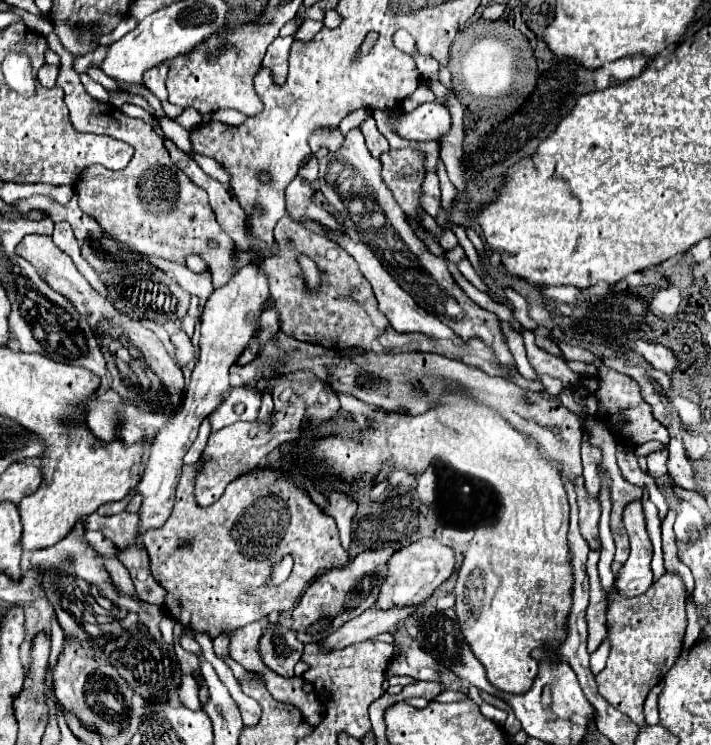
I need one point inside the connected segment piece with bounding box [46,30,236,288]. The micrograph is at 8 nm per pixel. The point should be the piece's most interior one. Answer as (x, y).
(161, 212)

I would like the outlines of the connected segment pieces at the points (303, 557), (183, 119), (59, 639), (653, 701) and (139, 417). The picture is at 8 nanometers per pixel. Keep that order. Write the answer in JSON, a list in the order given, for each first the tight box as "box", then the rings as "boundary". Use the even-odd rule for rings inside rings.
[{"box":[142,464,348,640],"boundary":[[[198,464],[182,468],[176,488],[174,512],[162,528],[146,532],[142,538],[150,554],[152,576],[166,590],[164,608],[184,628],[204,632],[214,640],[222,632],[238,630],[268,616],[270,612],[288,612],[296,606],[302,592],[318,578],[320,572],[342,568],[348,562],[348,552],[340,546],[334,518],[312,504],[312,500],[282,474],[272,470],[252,470],[240,476],[240,480],[230,482],[224,490],[224,496],[220,496],[214,504],[200,508],[196,506],[192,494],[198,468]],[[284,556],[294,558],[292,574],[282,584],[270,584],[270,566],[274,566]]]},{"box":[176,108,204,130],"boundary":[[[184,108],[184,112],[176,116],[176,122],[186,130],[194,130],[198,124],[202,124],[202,120],[204,120],[202,114],[198,114],[194,108]]]},{"box":[49,618,65,670],"boundary":[[[55,618],[51,621],[51,651],[49,657],[49,668],[53,670],[56,662],[58,661],[58,656],[63,648],[65,634],[63,629],[57,622]]]},{"box":[644,681,664,724],"boundary":[[[660,681],[648,694],[646,704],[644,704],[644,714],[648,724],[658,724],[658,694],[664,687],[664,681]]]},{"box":[86,390,166,444],"boundary":[[[108,390],[104,394],[100,394],[96,400],[90,402],[88,406],[88,412],[86,412],[86,426],[90,428],[90,432],[104,440],[104,442],[110,442],[110,440],[116,440],[116,438],[122,438],[122,442],[126,444],[136,444],[140,442],[146,434],[154,436],[166,422],[166,416],[162,414],[152,414],[152,412],[142,412],[140,408],[134,408],[134,406],[126,406],[120,396],[114,392],[114,390]]]}]

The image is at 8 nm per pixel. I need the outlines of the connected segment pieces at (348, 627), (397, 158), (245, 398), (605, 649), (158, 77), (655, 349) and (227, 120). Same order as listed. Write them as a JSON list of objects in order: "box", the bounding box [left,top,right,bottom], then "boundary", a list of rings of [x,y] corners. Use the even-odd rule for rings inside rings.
[{"box":[318,608,416,650],"boundary":[[[368,608],[366,612],[362,612],[362,616],[348,620],[334,634],[326,636],[318,644],[322,650],[342,650],[346,646],[364,642],[368,638],[374,638],[376,634],[386,632],[390,626],[396,626],[398,622],[412,616],[414,612],[416,612],[416,608],[394,608],[388,612]]]},{"box":[380,148,424,216],"boundary":[[[412,148],[390,150],[388,154],[382,154],[380,160],[386,186],[392,190],[398,206],[410,216],[416,216],[416,210],[420,208],[420,186],[424,178],[422,160],[424,154]]]},{"box":[210,386,262,432],"boundary":[[[236,386],[230,390],[230,396],[224,404],[216,408],[216,412],[210,416],[212,432],[222,430],[236,420],[256,420],[258,408],[262,402],[262,392],[256,392],[250,386]]]},{"box":[590,636,610,676],"boundary":[[[607,636],[604,642],[598,647],[596,652],[590,654],[590,668],[594,676],[600,673],[605,665],[609,656],[610,651],[610,640]]]},{"box":[144,62,168,100],"boundary":[[[162,62],[154,68],[150,68],[148,72],[144,72],[144,84],[148,86],[148,90],[158,98],[158,100],[166,100],[168,94],[166,94],[166,74],[168,74],[168,64]]]},{"box":[632,340,678,374],"boundary":[[[638,340],[638,342],[632,342],[632,350],[642,354],[648,360],[648,364],[652,364],[654,368],[658,368],[658,370],[662,370],[666,374],[672,374],[676,370],[676,366],[678,366],[678,360],[676,360],[674,352],[668,350],[666,346]]]},{"box":[212,109,245,126],"boundary":[[[221,109],[212,114],[212,120],[222,122],[228,126],[239,126],[245,119],[244,114],[232,109]]]}]

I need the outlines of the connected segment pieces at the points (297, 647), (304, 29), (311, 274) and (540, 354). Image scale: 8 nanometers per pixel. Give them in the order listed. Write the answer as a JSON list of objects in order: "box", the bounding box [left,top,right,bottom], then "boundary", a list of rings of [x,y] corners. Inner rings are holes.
[{"box":[260,624,302,678],"boundary":[[[274,624],[260,640],[260,656],[276,674],[284,678],[294,676],[294,666],[302,658],[302,644],[298,644],[296,634],[284,626]]]},{"box":[294,20,324,42],"boundary":[[[306,20],[302,26],[300,26],[300,30],[294,34],[294,40],[302,40],[302,42],[306,42],[306,40],[310,40],[320,28],[322,28],[324,24],[322,22],[314,22],[314,20]]]},{"box":[300,256,320,290],"boundary":[[[300,256],[300,266],[302,266],[302,270],[304,270],[308,288],[310,288],[310,290],[318,290],[318,286],[320,286],[320,272],[318,272],[316,264],[314,264],[308,256]]]},{"box":[522,327,581,388],"boundary":[[[522,327],[522,335],[528,360],[534,369],[537,378],[541,378],[546,374],[551,377],[560,378],[564,388],[571,388],[580,380],[581,376],[573,373],[562,359],[538,347],[535,344],[535,336],[532,332]]]}]

